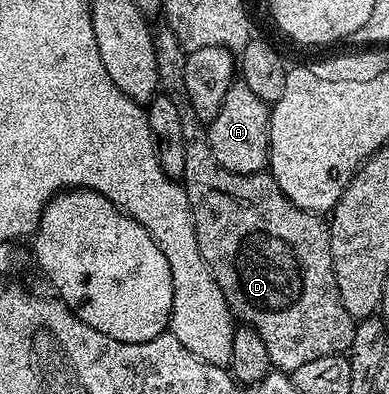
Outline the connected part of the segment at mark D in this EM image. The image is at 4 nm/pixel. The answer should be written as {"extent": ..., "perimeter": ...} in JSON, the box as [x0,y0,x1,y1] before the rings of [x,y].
{"extent":[153,24,356,372],"perimeter":[[[162,24],[159,30],[157,27],[153,35],[158,85],[161,93],[176,104],[176,112],[180,112],[180,132],[186,145],[184,172],[180,181],[186,188],[200,256],[204,256],[216,284],[224,292],[231,315],[241,325],[252,327],[256,336],[264,340],[271,363],[279,371],[292,372],[300,368],[300,364],[308,364],[308,360],[320,360],[320,356],[346,354],[352,344],[356,320],[348,308],[344,308],[338,295],[330,255],[330,228],[323,215],[296,208],[296,204],[280,192],[269,172],[233,174],[214,159],[208,141],[207,123],[196,116],[188,100],[188,88],[184,88],[184,64],[188,51],[180,44],[169,24]]]}

